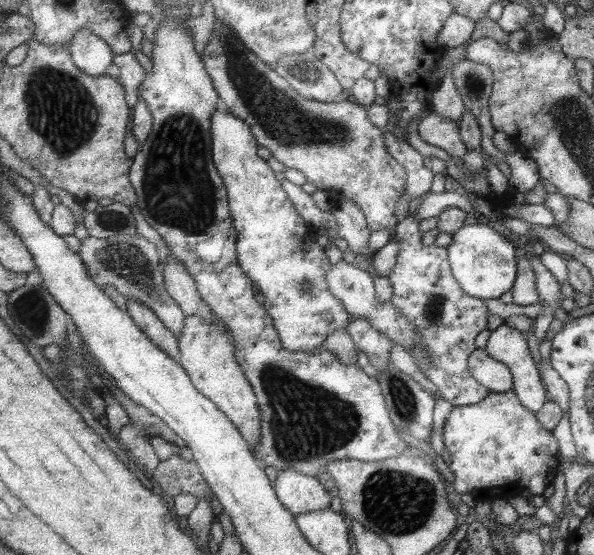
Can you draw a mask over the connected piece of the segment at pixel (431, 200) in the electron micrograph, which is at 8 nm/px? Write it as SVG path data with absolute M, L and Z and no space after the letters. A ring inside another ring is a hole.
M428 191L426 197L416 207L414 215L415 221L418 223L430 217L438 217L438 213L446 207L456 207L465 213L473 210L472 204L468 201L468 197L460 195L456 191L442 191L440 193L432 193Z

